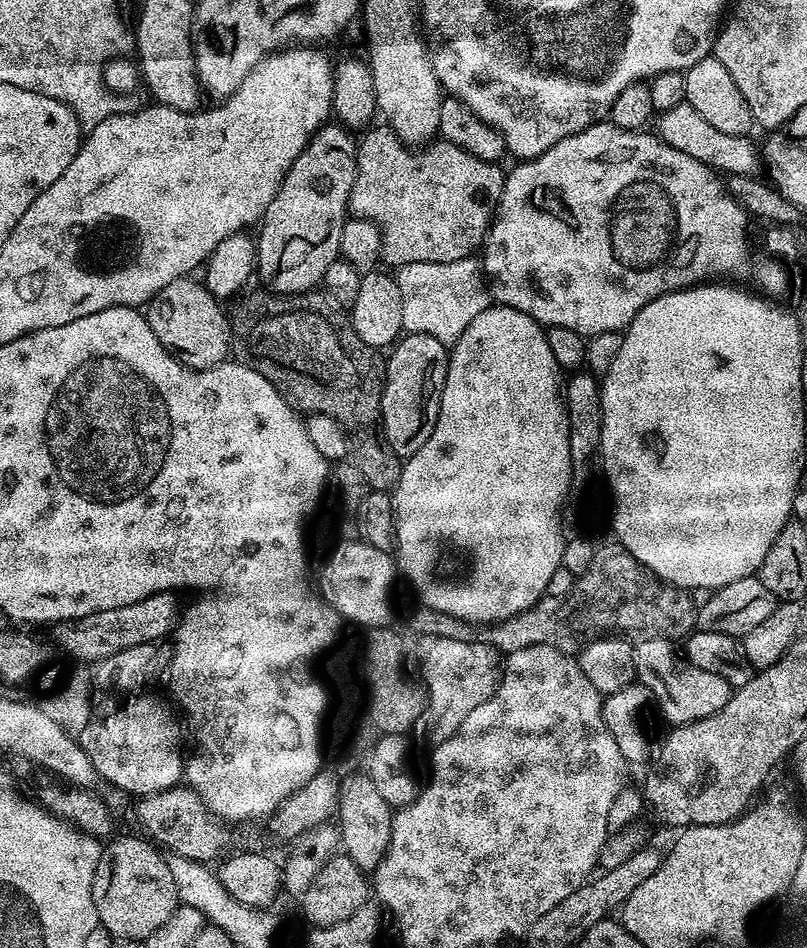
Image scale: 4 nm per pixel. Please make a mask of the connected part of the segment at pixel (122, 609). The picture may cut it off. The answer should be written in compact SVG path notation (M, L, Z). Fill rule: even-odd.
M157 590L149 596L141 596L138 602L103 608L100 612L83 616L75 621L74 626L65 627L68 629L61 634L60 642L72 655L89 662L105 660L110 654L118 654L118 650L130 650L130 646L155 645L156 640L162 639L168 631L169 635L177 627L181 612L176 596L172 590Z

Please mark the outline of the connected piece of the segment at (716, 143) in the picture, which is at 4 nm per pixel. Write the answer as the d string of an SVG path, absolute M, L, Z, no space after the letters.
M687 101L661 113L657 122L656 130L662 142L680 153L688 154L690 158L702 162L717 173L724 172L723 174L728 176L751 176L757 171L755 169L756 156L758 160L757 145L755 148L748 136L722 134L722 130L710 126L710 122L706 122L706 118L702 118L702 114L698 114L698 110L694 110L694 106L690 106Z

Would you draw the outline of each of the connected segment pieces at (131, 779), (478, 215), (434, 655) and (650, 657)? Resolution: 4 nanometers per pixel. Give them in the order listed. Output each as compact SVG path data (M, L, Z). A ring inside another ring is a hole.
M144 694L129 695L125 704L118 705L101 720L89 720L87 726L78 733L80 746L86 750L90 762L94 762L94 770L98 770L101 781L118 786L136 798L153 796L156 792L177 787L181 783L186 763L186 752L180 749L180 724L175 714L162 701L140 695Z
M369 127L359 137L356 177L348 206L353 217L372 220L380 227L383 263L392 264L391 267L397 270L412 262L458 262L471 257L483 245L488 229L492 227L504 189L505 169L500 169L499 163L478 158L443 138L433 139L423 146L409 146L396 136L394 129L376 127Z
M420 636L416 652L420 655L420 676L426 689L429 745L450 738L466 722L466 714L482 706L494 694L502 675L502 653L483 639L459 640L441 636ZM428 687L428 692L427 688Z
M650 638L635 641L632 649L636 680L648 687L661 717L667 723L669 720L669 725L677 726L710 718L710 714L718 714L718 710L730 702L734 691L732 684L718 674L698 670L698 666L691 664L681 653L679 656L672 648L675 648L673 641Z

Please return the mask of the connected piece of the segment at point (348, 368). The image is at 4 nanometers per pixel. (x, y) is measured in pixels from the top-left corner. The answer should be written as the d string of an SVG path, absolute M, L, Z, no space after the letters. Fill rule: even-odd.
M271 290L256 292L246 297L244 304L237 306L236 313L231 313L230 348L239 363L258 370L262 378L269 380L289 406L304 410L309 404L313 413L326 414L348 429L350 460L362 474L365 485L372 490L391 490L396 487L402 460L385 444L381 429L377 427L380 424L380 399L384 389L382 360L376 357L379 355L373 348L358 338L351 319L339 311L343 312L320 290L295 294L281 294Z

